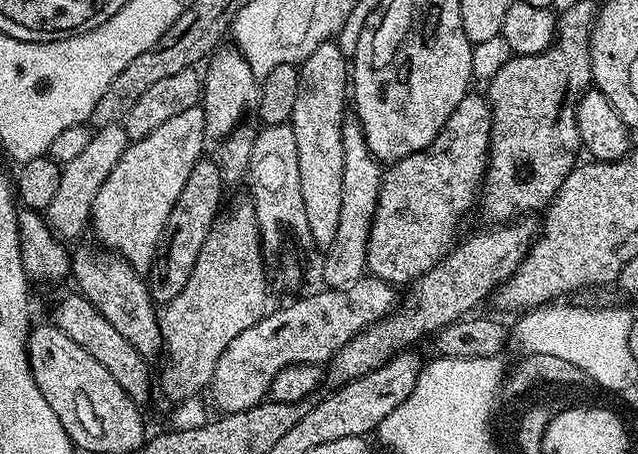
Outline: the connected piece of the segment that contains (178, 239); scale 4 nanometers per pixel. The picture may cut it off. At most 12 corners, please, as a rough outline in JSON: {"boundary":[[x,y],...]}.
{"boundary":[[200,157],[146,274],[167,304],[190,280],[221,213],[224,174]]}

